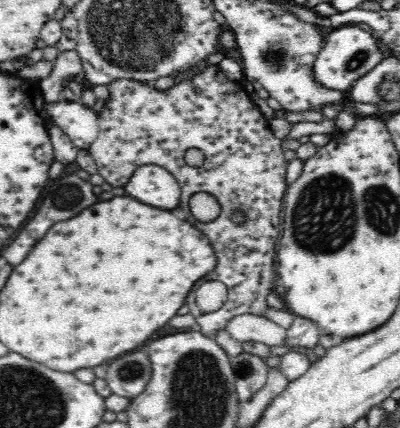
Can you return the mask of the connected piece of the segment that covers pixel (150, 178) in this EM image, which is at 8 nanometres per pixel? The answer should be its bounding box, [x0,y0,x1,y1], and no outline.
[124,164,181,209]

